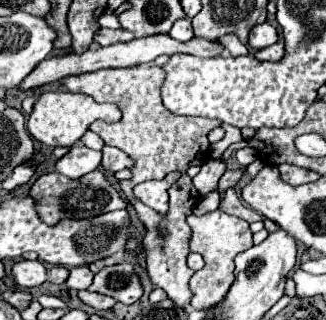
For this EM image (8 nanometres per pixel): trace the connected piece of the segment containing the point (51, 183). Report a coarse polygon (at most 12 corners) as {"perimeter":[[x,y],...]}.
{"perimeter":[[103,171],[61,173],[33,183],[45,223],[93,217],[129,205]]}

